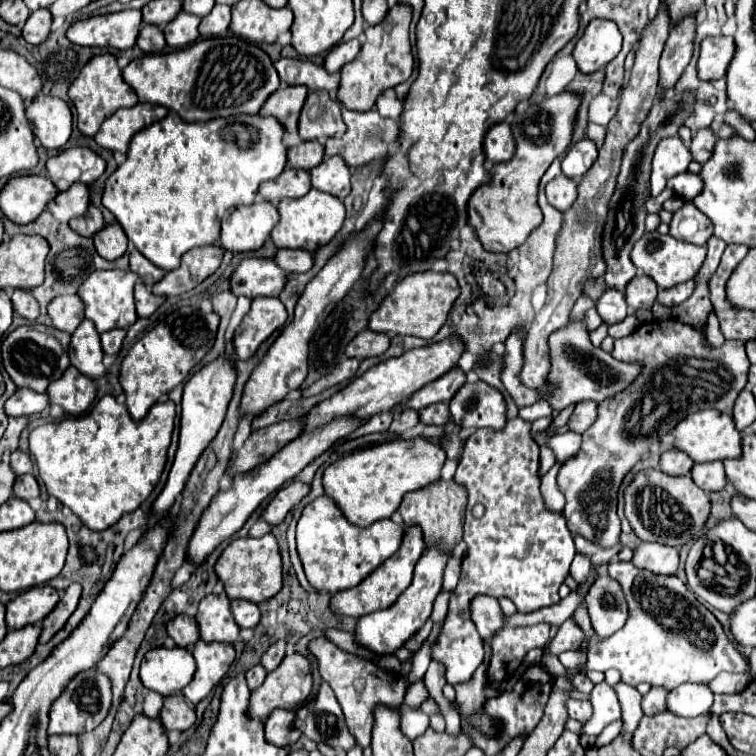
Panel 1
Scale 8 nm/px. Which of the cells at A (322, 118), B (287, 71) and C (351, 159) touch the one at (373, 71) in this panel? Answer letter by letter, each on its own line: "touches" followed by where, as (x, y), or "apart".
A: touches (337, 100)
B: touches (339, 82)
C: touches (357, 110)

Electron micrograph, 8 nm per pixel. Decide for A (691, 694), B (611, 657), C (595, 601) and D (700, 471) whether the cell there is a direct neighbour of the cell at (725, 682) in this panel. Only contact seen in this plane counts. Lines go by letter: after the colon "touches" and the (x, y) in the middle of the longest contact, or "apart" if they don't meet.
A: touches (709, 689)
B: touches (727, 672)
C: apart
D: apart

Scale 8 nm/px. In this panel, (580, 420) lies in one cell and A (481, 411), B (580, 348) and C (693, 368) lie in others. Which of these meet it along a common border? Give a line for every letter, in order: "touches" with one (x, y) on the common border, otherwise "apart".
A: apart
B: touches (587, 399)
C: touches (593, 421)

